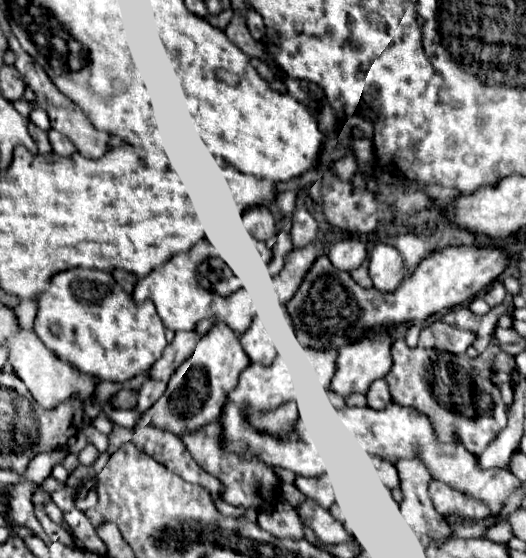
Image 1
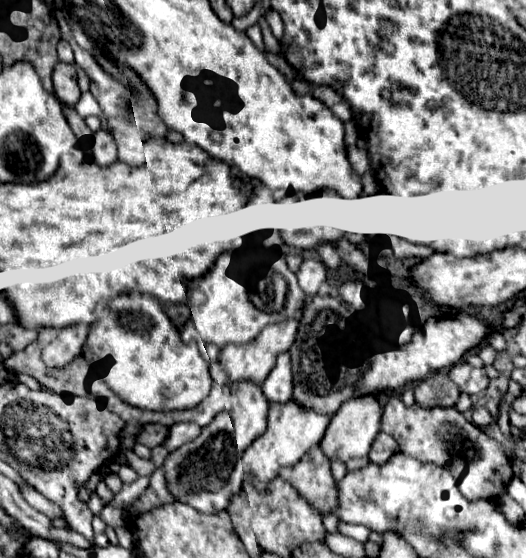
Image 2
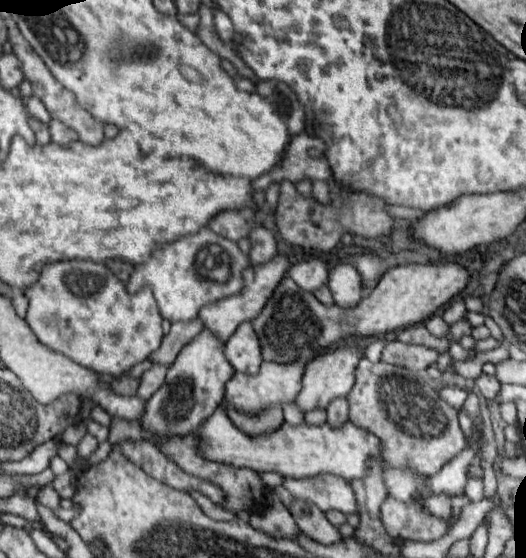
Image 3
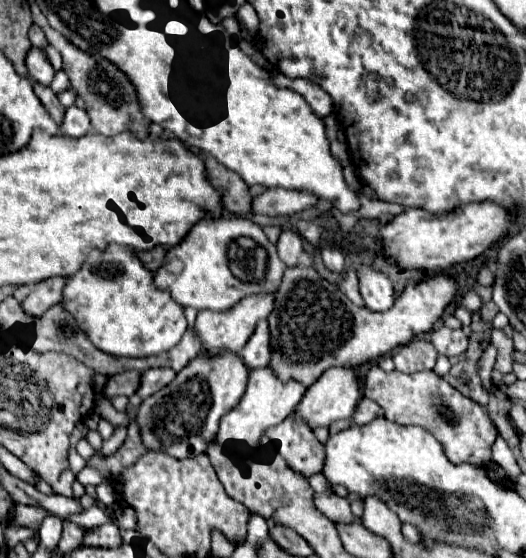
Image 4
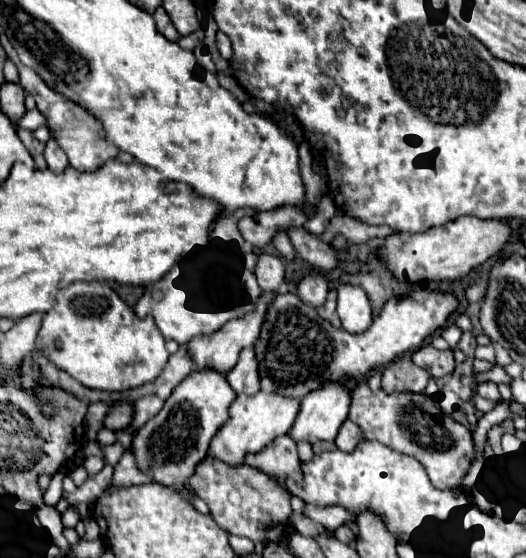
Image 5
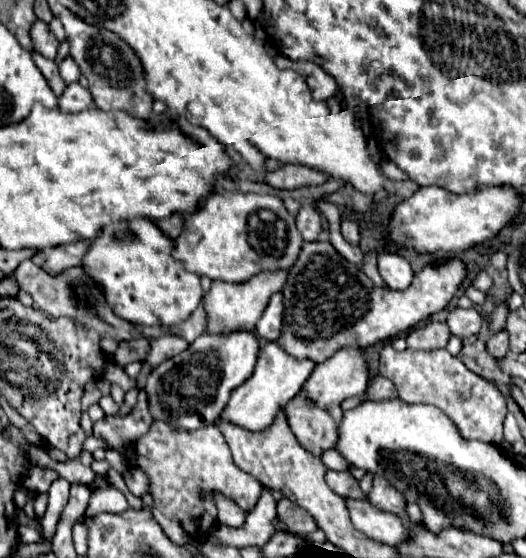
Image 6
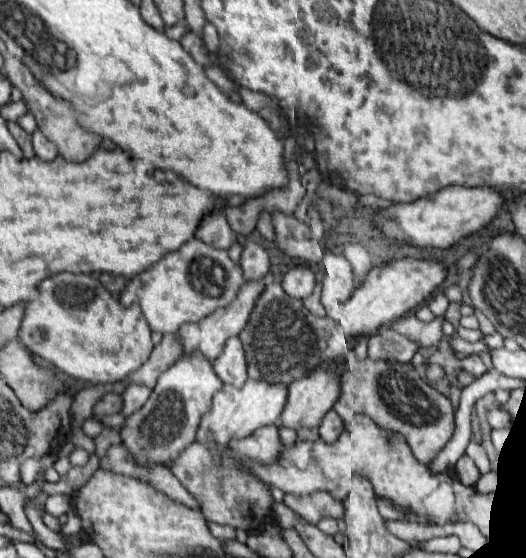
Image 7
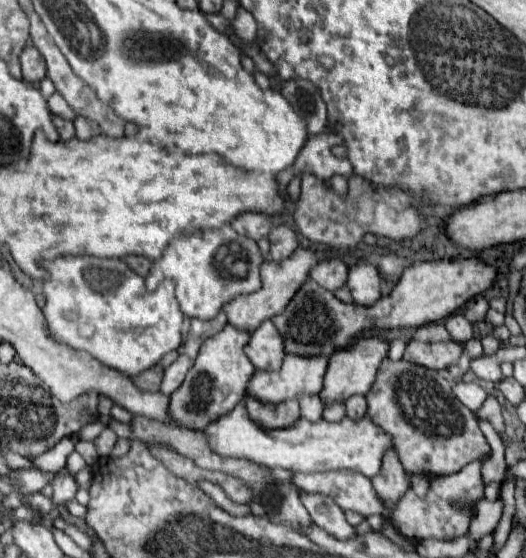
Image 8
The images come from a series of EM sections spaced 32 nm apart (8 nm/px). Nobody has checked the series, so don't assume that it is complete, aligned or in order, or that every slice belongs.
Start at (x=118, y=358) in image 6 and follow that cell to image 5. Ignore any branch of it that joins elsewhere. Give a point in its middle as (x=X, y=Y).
(x=120, y=416)

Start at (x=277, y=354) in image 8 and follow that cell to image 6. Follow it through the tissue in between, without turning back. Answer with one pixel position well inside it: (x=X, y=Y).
(x=269, y=326)

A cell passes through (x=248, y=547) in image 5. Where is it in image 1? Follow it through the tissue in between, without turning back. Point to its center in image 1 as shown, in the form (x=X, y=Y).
(x=230, y=511)

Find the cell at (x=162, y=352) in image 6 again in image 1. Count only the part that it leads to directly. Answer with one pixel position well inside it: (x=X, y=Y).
(x=151, y=391)

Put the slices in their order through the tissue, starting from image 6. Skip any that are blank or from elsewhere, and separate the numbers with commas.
6, 4, 2, 5, 7, 1, 3, 8

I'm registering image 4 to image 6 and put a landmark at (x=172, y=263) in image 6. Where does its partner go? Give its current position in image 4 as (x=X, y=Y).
(x=155, y=294)

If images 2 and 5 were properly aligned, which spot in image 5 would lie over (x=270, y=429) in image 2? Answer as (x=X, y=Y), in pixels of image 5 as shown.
(x=236, y=419)

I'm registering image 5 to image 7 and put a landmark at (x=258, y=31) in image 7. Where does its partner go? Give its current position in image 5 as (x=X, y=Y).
(x=271, y=41)

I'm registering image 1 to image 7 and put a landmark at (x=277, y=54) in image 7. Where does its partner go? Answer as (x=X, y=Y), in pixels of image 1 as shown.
(x=325, y=42)

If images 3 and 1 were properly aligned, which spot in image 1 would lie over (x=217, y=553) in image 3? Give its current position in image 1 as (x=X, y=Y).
(x=223, y=547)

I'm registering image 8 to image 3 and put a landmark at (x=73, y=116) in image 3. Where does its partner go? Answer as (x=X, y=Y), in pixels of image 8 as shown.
(x=96, y=111)

